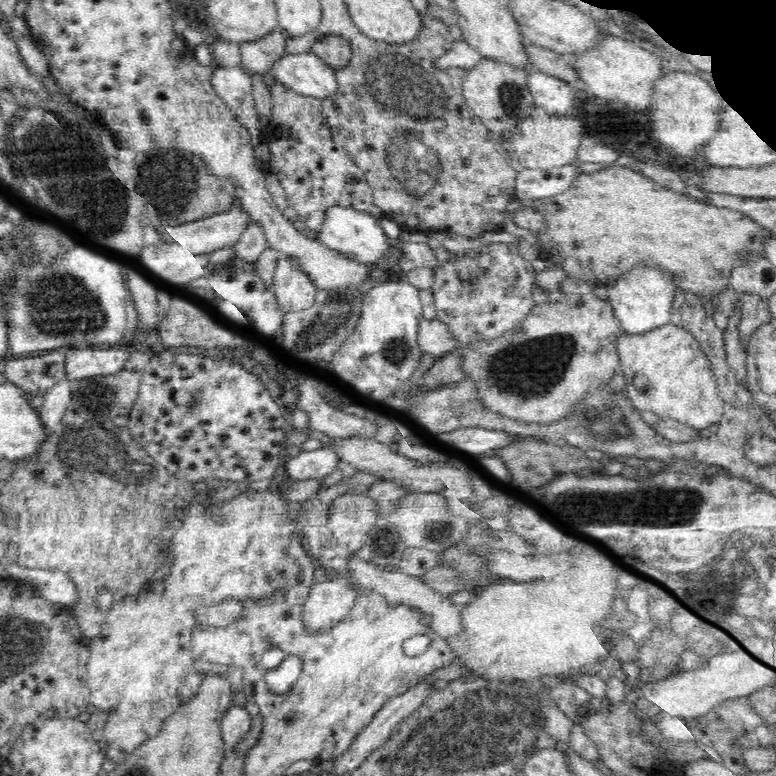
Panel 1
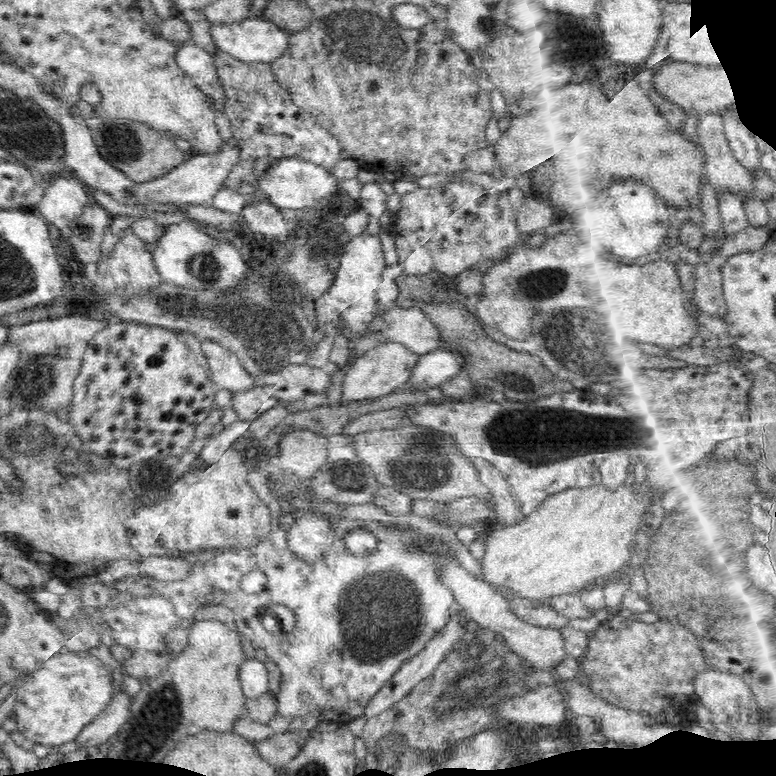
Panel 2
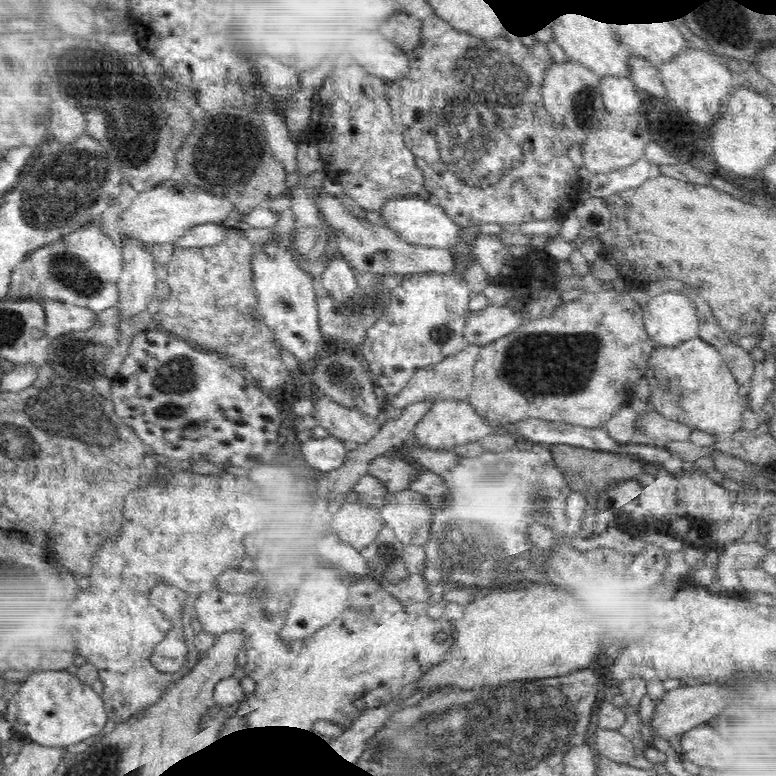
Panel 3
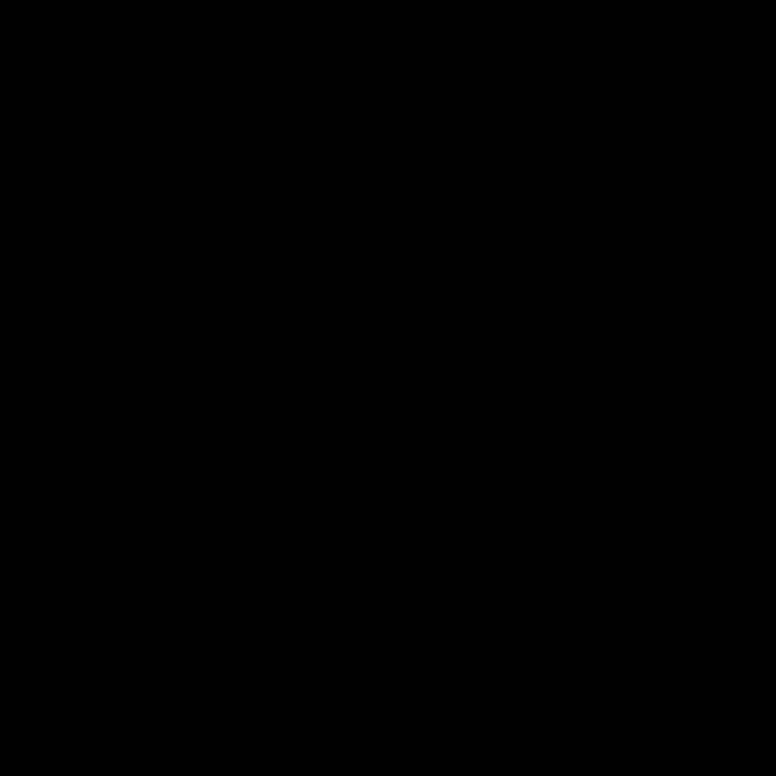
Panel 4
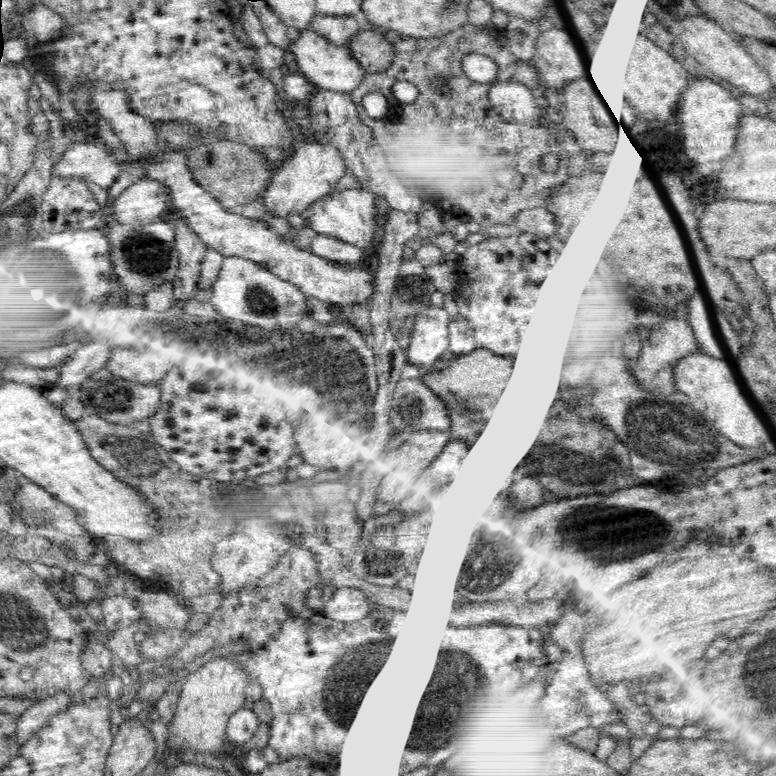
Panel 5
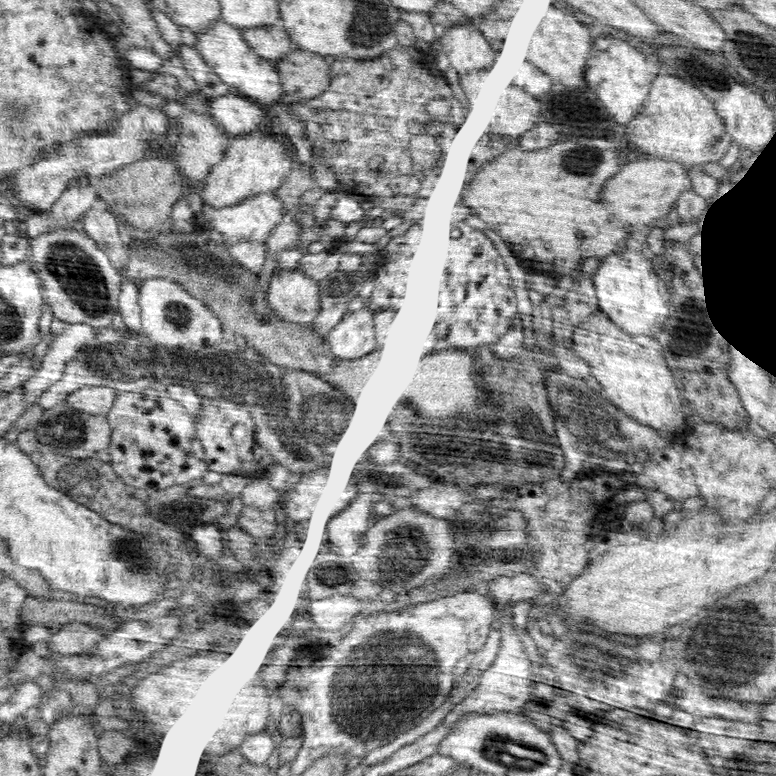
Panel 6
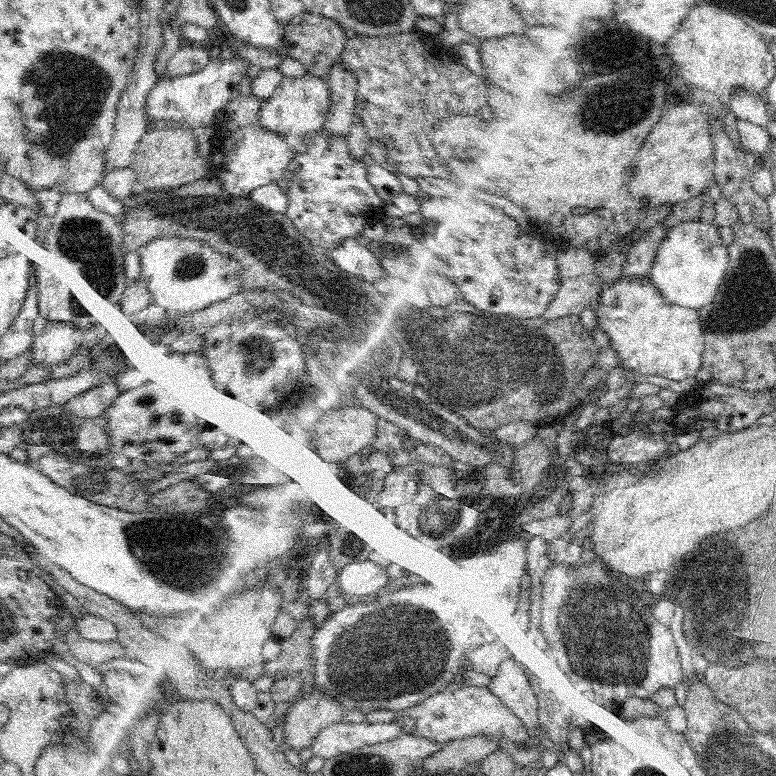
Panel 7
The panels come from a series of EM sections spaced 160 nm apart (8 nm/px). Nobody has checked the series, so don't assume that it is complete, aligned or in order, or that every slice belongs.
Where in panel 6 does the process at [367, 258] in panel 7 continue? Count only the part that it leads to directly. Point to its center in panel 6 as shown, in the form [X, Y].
[290, 295]

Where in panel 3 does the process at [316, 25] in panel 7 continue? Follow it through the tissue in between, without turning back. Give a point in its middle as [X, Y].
[404, 30]

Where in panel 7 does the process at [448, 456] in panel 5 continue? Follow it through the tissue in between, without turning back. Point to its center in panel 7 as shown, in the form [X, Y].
[401, 486]

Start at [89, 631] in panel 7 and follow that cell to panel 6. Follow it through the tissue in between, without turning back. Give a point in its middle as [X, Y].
[72, 638]

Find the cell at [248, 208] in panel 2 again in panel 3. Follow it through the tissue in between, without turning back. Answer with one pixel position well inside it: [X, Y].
[340, 279]

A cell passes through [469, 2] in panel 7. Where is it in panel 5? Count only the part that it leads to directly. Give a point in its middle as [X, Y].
[562, 57]

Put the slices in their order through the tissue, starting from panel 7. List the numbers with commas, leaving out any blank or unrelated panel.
7, 6, 5, 2, 1, 3

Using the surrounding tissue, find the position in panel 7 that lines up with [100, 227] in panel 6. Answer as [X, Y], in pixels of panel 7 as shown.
[125, 207]

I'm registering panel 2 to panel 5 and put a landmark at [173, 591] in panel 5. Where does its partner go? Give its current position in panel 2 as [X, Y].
[120, 567]

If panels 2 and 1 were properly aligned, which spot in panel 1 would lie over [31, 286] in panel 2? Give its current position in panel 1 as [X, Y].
[96, 313]

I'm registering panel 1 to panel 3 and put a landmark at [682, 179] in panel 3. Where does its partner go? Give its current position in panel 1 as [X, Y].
[633, 178]

